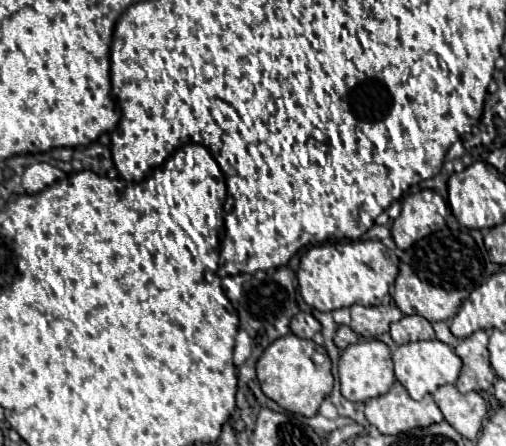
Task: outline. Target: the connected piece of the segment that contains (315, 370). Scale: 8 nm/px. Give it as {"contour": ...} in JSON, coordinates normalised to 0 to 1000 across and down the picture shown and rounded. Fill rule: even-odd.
{"contour":[[[583,749],[555,753],[524,780],[508,807],[508,848],[524,888],[543,897],[559,919],[595,933],[623,933],[630,906],[658,874],[654,807],[648,796],[628,794],[619,762],[599,762]]]}

